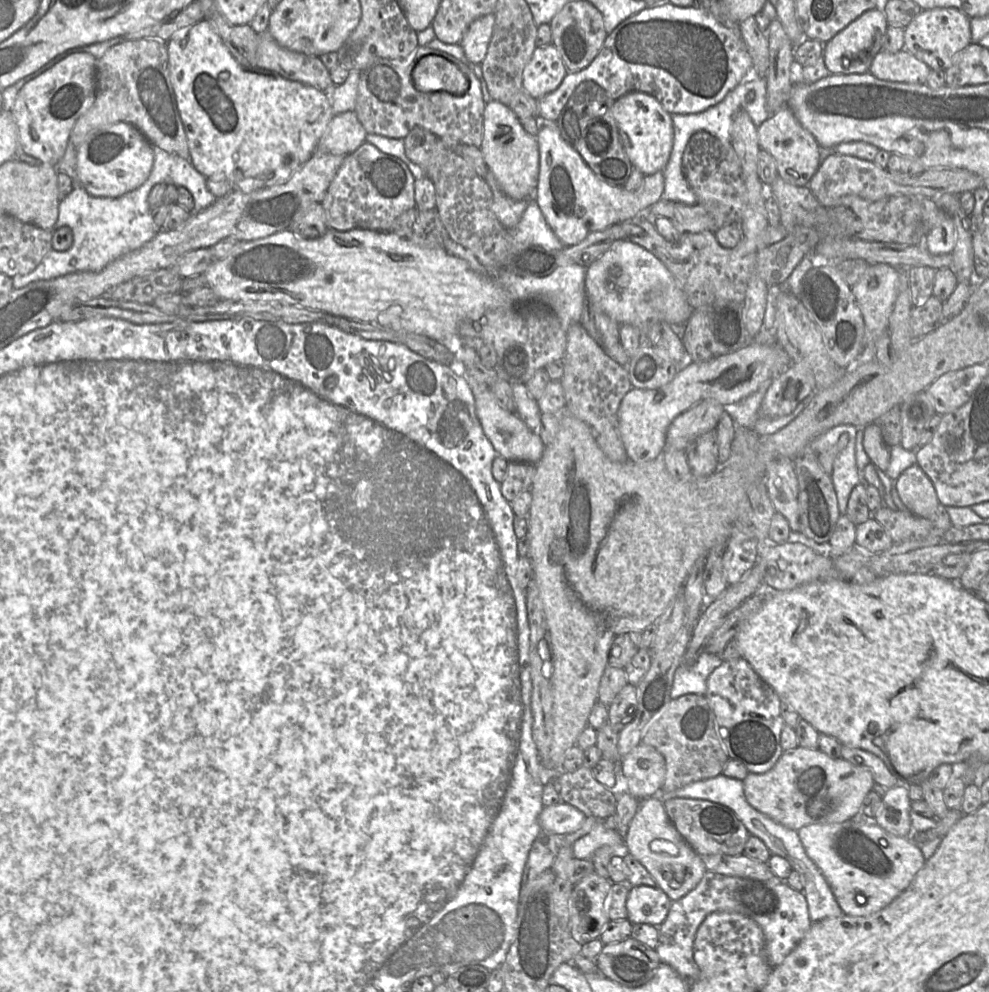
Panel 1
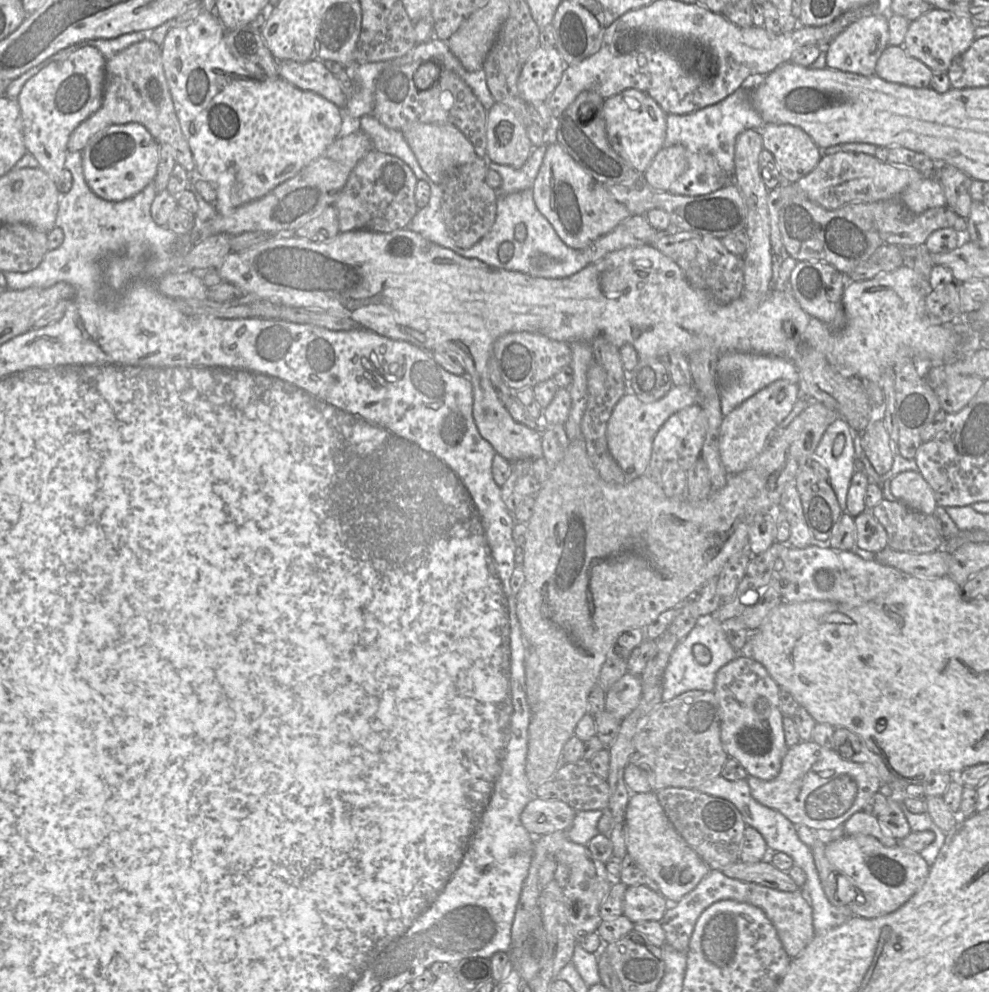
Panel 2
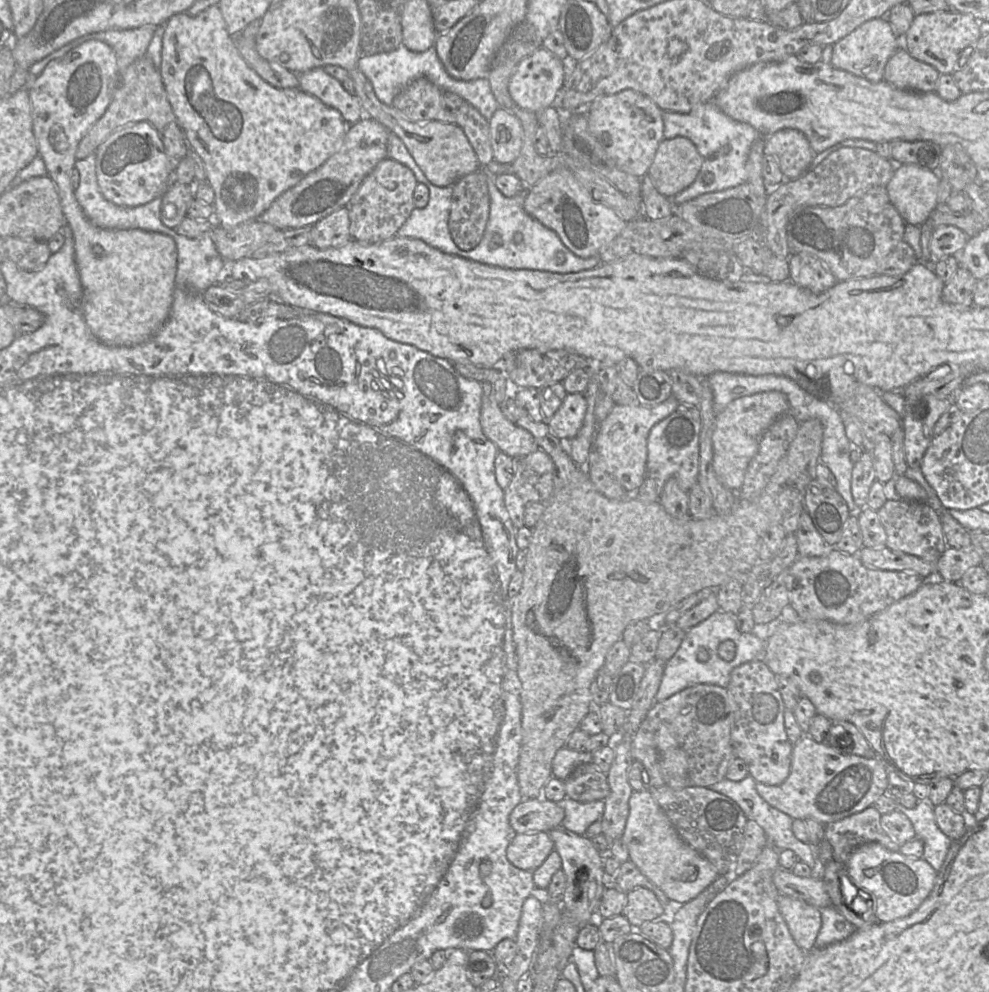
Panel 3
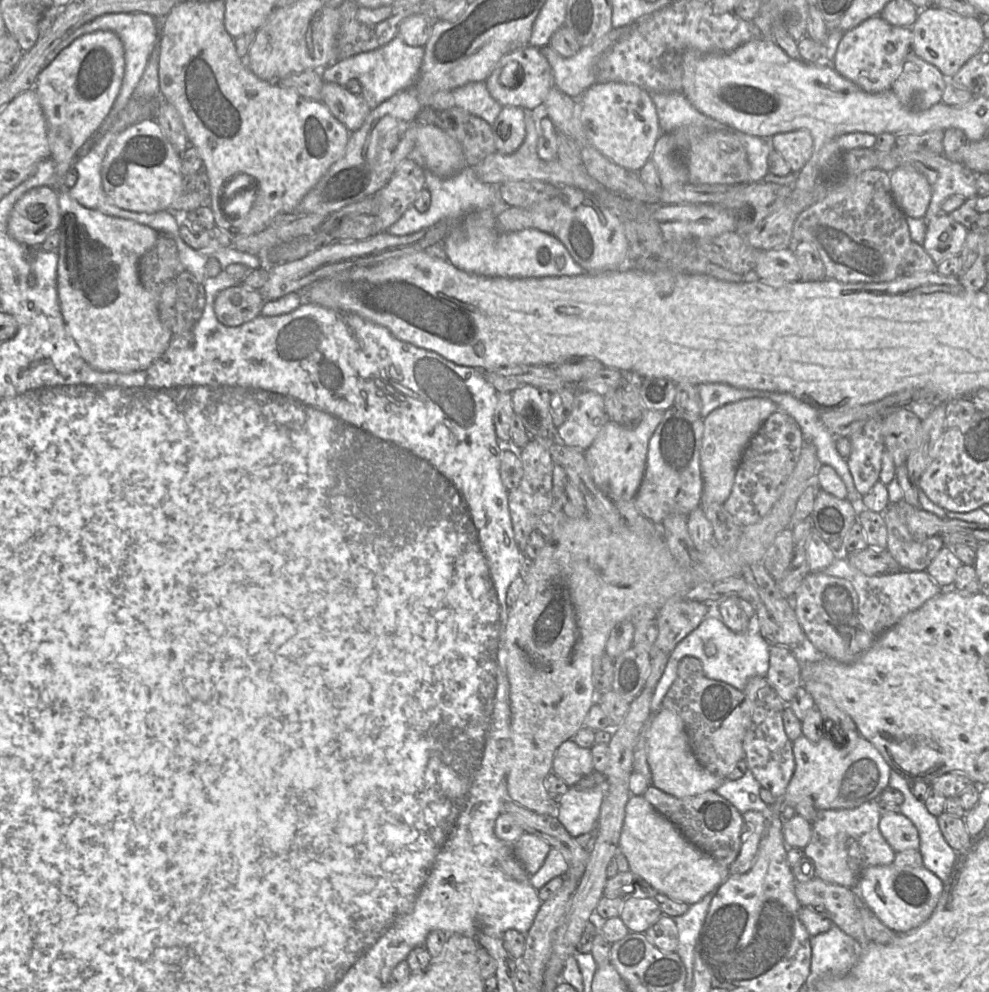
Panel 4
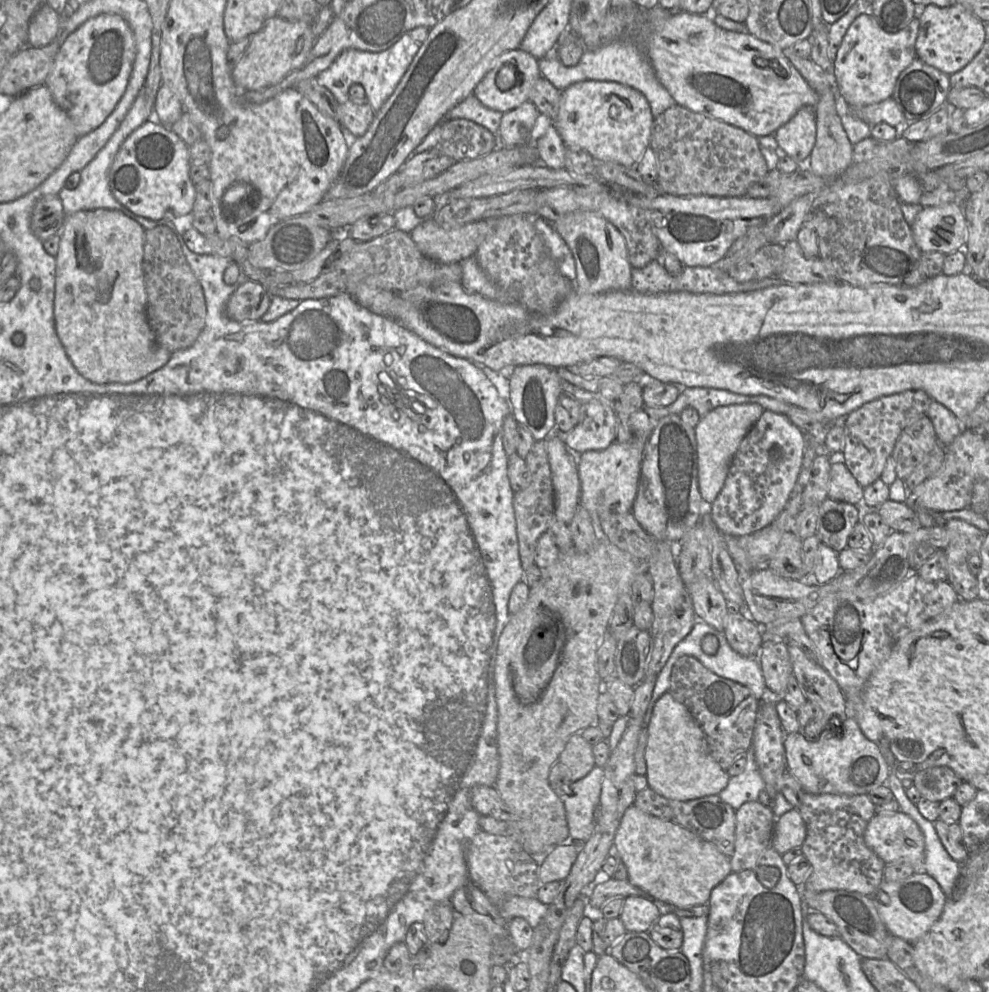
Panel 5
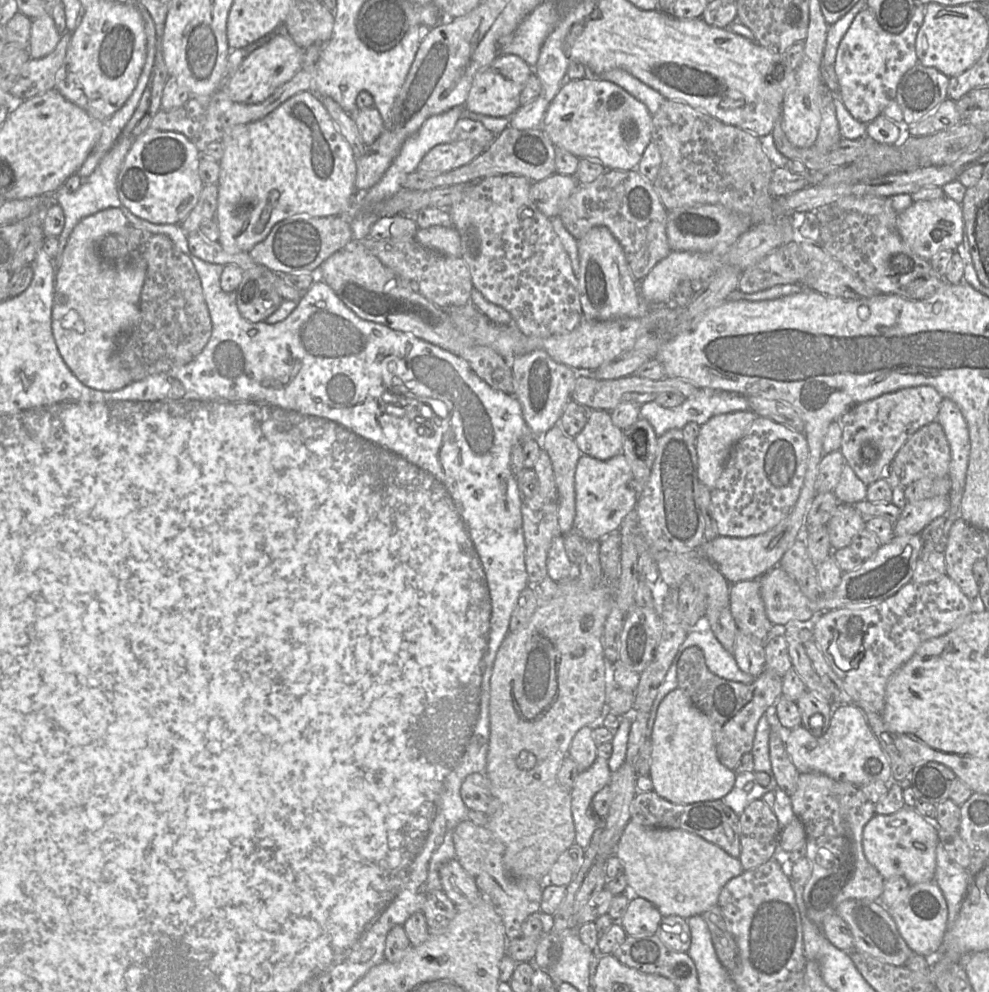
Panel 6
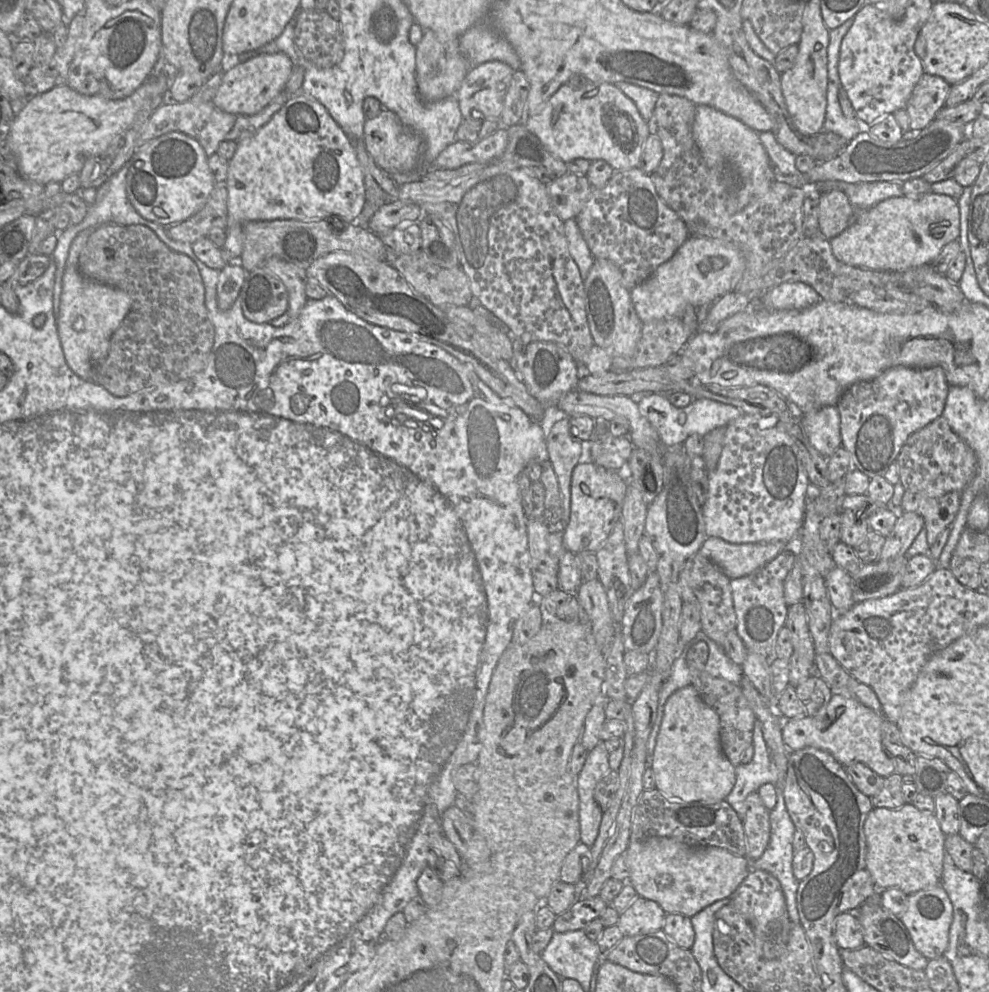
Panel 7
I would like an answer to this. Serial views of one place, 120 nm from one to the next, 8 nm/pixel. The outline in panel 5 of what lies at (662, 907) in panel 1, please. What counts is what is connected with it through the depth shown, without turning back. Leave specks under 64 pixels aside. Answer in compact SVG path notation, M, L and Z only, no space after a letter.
M627 896L619 919L627 932L648 932L661 913L651 897Z

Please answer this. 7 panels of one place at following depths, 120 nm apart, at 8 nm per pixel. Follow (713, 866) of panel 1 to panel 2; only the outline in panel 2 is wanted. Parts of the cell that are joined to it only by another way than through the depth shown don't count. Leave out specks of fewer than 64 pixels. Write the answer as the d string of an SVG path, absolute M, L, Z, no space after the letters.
M737 861L722 870L730 878L757 883L785 892L798 892L800 888L787 872L776 868L771 862L744 863Z

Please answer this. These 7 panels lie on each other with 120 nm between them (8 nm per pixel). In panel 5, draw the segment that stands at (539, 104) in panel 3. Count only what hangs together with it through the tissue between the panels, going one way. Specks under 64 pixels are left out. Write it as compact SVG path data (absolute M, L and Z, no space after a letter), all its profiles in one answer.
M519 48L512 49L494 61L473 94L487 108L505 113L529 100L531 88L541 76L538 59Z

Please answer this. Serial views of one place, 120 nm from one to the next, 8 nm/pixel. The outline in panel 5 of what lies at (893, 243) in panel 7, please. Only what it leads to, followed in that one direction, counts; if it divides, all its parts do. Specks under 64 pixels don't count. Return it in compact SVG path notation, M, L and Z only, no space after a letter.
M957 202L924 207L910 228L922 252L949 255L962 250L966 244L966 220Z

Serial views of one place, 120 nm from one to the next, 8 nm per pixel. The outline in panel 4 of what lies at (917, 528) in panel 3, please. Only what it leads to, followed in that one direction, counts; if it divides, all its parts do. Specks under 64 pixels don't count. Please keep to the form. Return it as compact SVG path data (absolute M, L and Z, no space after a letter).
M901 500L898 503L889 503L886 509L879 513L882 513L887 528L886 549L898 562L901 569L908 571L925 571L944 544L941 535L929 537L922 542L917 542L912 538L907 528L906 515L915 508L921 507L913 507L904 500Z

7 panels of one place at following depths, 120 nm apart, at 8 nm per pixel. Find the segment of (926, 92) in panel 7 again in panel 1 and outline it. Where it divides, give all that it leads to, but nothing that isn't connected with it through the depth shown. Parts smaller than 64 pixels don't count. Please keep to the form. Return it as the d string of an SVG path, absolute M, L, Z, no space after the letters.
M905 48L896 53L880 51L874 57L869 72L881 80L926 84L931 68Z

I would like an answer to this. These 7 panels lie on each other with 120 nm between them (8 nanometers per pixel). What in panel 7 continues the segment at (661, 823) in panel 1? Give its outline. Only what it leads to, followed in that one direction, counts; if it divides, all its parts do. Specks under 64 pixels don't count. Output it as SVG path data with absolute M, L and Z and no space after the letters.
M652 836L630 841L624 854L630 876L627 881L638 896L653 900L667 913L689 918L716 901L730 897L748 876L751 862L728 850L690 846L674 838Z

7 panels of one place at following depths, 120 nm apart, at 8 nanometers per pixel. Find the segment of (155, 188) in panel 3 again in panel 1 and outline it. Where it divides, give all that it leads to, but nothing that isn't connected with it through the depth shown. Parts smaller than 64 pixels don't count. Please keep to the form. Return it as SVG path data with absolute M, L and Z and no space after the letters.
M118 122L91 132L77 147L77 174L88 194L117 198L140 187L154 163L154 146L135 126Z

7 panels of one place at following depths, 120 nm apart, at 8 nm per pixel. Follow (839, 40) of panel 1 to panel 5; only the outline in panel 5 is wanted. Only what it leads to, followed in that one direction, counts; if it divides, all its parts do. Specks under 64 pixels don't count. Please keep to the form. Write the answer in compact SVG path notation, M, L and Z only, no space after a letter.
M869 10L855 18L846 31L833 62L837 93L850 108L875 104L892 97L898 76L917 57L915 44L918 30L918 17L895 33L882 29Z

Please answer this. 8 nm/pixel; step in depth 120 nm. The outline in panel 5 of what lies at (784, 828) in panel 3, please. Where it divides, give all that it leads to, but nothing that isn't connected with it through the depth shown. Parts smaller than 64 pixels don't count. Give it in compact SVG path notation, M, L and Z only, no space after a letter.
M752 745L745 752L746 765L743 772L739 775L729 778L727 786L718 794L720 799L729 804L735 811L743 804L749 801L757 801L759 793L765 789L765 782L758 770L755 761Z

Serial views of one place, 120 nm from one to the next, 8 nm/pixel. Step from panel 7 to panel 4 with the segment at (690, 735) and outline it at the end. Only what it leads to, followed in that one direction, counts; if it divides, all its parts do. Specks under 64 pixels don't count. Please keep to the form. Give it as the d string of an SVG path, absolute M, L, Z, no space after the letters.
M660 708L654 715L648 733L647 760L652 772L652 785L676 798L715 791L727 779L713 775L698 763L690 749L682 719L665 708Z

